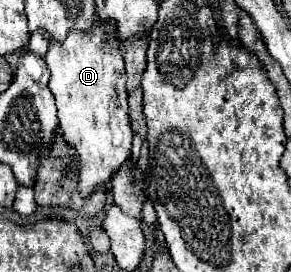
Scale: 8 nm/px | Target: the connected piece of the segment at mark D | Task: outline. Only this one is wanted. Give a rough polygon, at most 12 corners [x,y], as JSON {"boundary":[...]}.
{"boundary":[[113,23],[71,31],[45,57],[77,193],[131,157]]}

